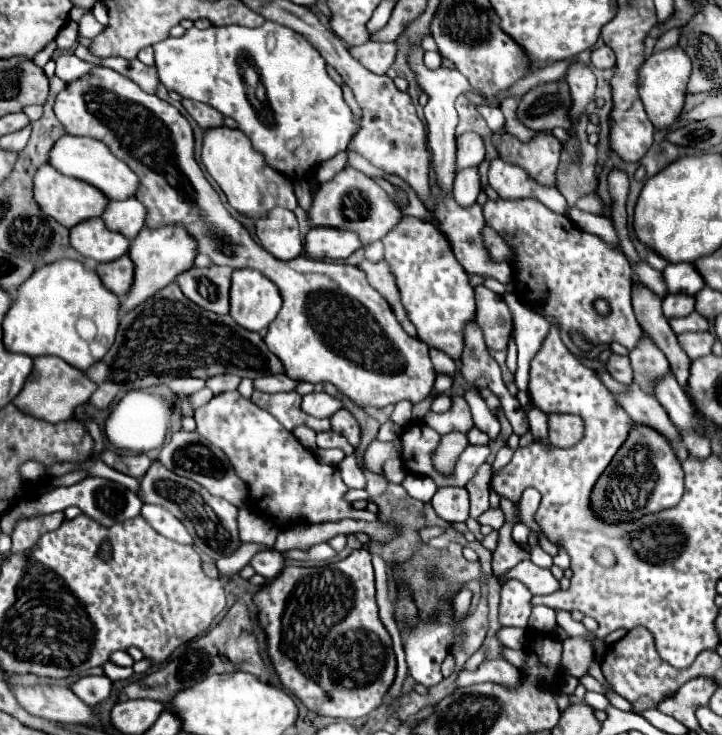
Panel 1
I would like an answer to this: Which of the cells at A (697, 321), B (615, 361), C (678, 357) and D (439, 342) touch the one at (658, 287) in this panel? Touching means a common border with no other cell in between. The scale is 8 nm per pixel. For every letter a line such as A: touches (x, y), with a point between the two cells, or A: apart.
A: apart
B: apart
C: touches (652, 291)
D: apart

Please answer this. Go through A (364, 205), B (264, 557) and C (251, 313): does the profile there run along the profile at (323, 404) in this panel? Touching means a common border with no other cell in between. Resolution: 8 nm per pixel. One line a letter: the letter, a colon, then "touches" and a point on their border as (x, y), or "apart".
A: apart
B: apart
C: apart

